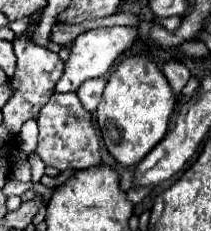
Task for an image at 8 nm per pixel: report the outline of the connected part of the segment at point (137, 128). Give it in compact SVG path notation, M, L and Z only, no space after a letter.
M147 56L125 58L109 76L103 100L97 108L97 124L111 156L123 166L139 164L149 150L165 136L169 116L175 106L163 72Z

